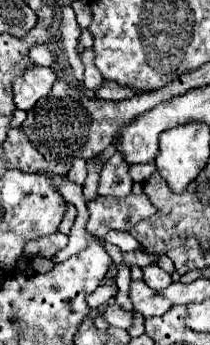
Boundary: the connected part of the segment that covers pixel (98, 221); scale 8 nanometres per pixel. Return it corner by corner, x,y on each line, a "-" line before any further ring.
129,194
123,198
97,196
87,202
89,222
85,230
99,240
105,238
109,230
129,232
137,222
155,214
155,206
145,194

